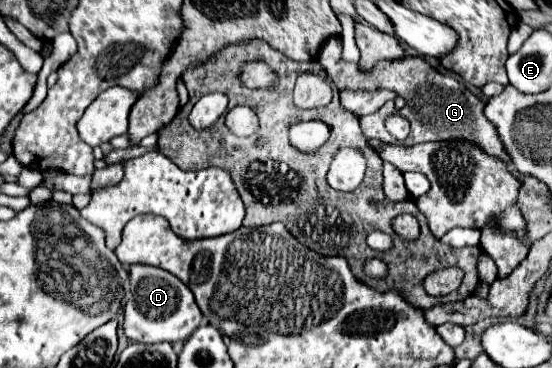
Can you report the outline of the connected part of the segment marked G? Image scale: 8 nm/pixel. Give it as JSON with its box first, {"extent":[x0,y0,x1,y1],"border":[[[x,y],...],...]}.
{"extent":[318,37,510,165],"border":[[[330,37],[320,53],[318,63],[326,69],[328,77],[338,85],[338,89],[390,89],[398,97],[406,101],[406,105],[400,109],[400,115],[410,121],[410,135],[406,139],[406,145],[416,145],[424,141],[446,141],[446,139],[466,139],[476,145],[480,145],[488,155],[494,155],[502,159],[506,165],[510,165],[508,155],[504,153],[504,147],[500,145],[496,127],[484,117],[480,109],[480,99],[470,93],[458,79],[450,75],[442,75],[436,69],[432,69],[422,57],[408,55],[404,59],[384,61],[372,67],[370,71],[360,71],[358,63],[346,63],[342,59],[342,37]]]}

